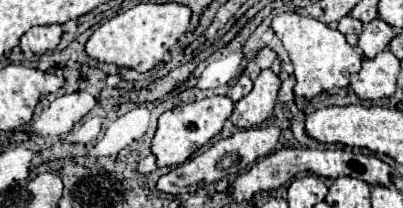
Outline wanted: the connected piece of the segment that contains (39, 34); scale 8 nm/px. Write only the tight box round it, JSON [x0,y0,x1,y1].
[21,25,61,55]

